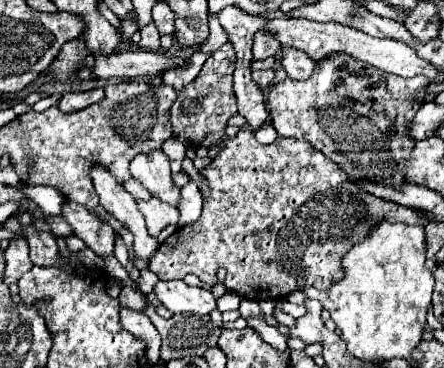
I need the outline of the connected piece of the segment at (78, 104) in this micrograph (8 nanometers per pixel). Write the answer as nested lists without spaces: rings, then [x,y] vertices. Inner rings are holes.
[[[94,88],[88,92],[76,92],[76,94],[64,94],[58,108],[62,112],[72,112],[72,110],[82,110],[90,104],[96,104],[104,98],[104,90],[102,88]]]

